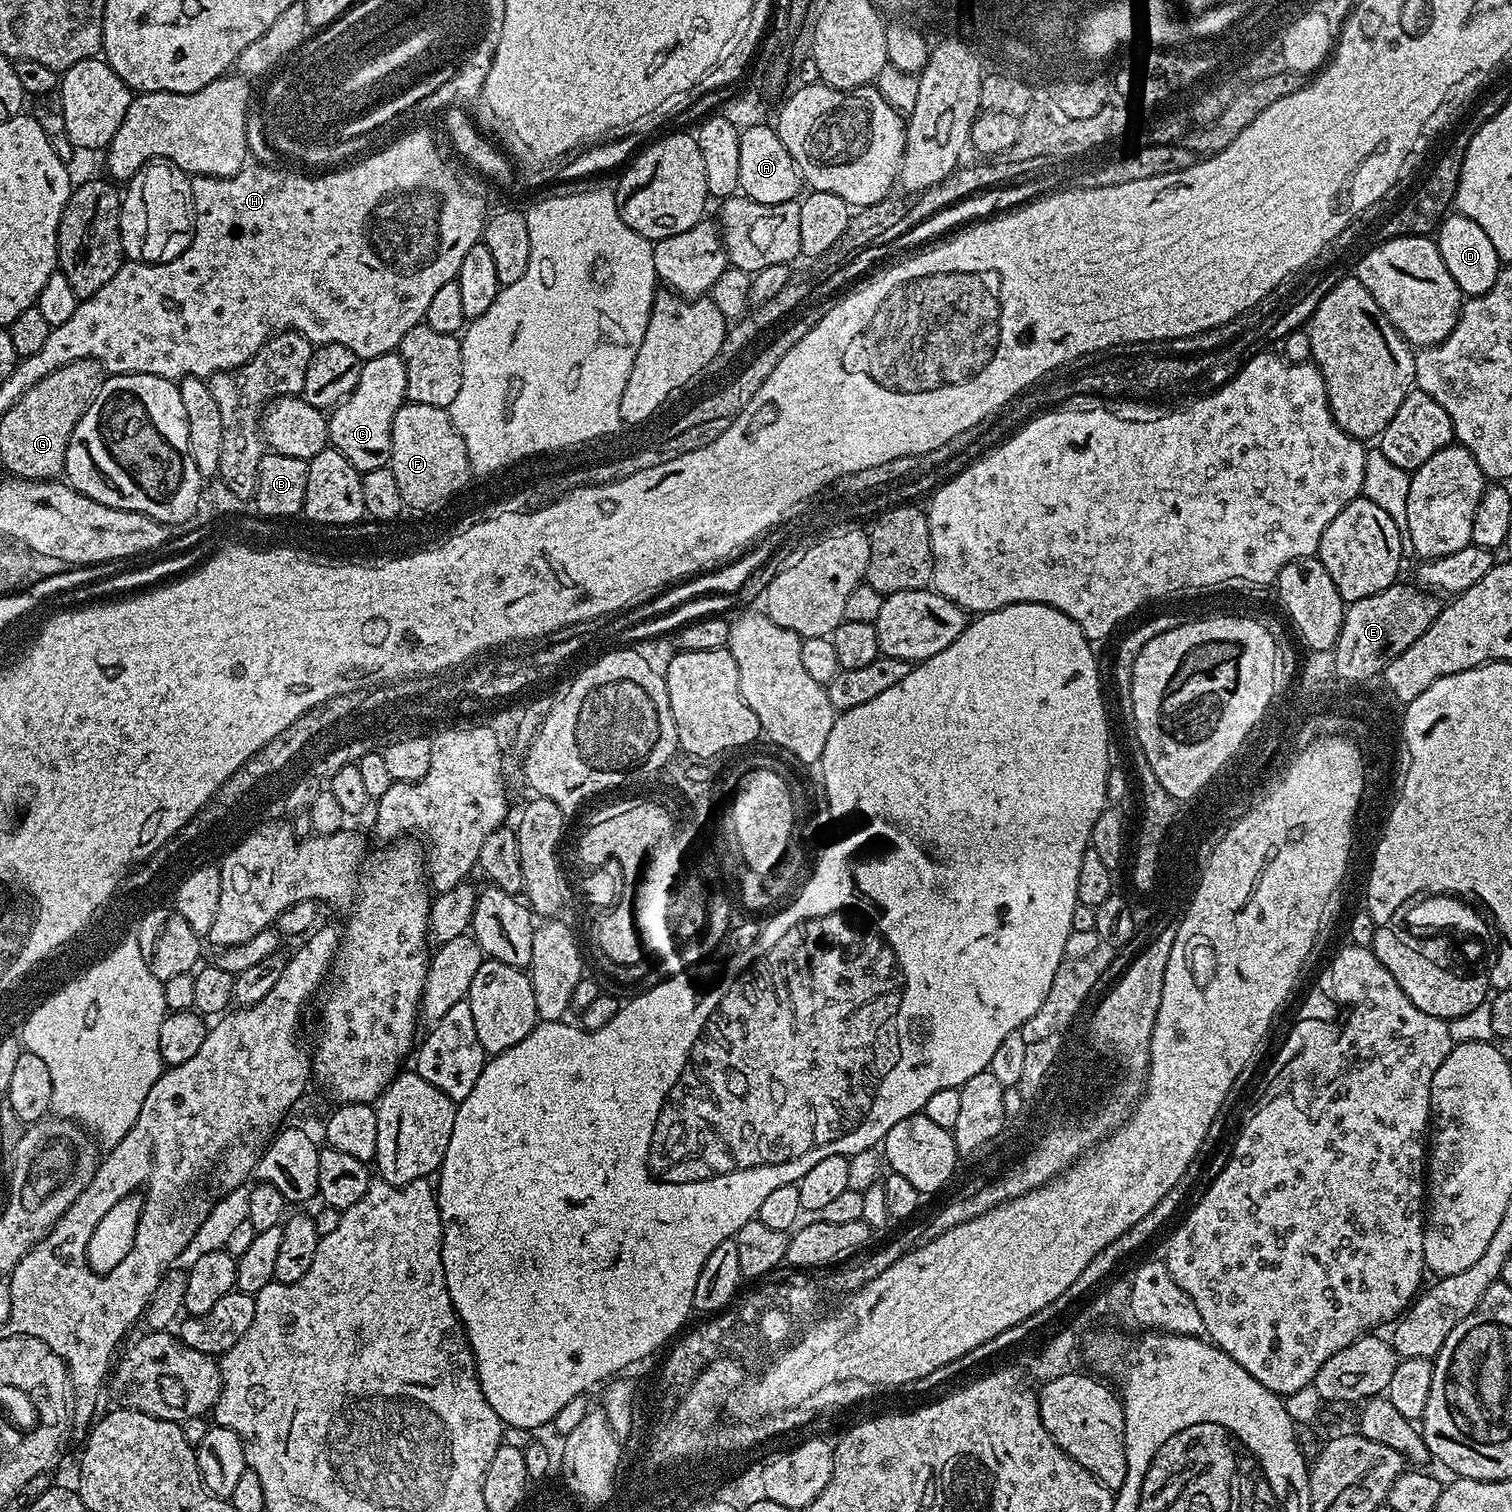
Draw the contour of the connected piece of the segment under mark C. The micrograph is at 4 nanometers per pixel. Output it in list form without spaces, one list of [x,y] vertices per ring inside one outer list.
[[[399,351],[363,361],[358,386],[328,416],[328,438],[360,473],[389,467],[394,414],[406,403],[406,368]]]

